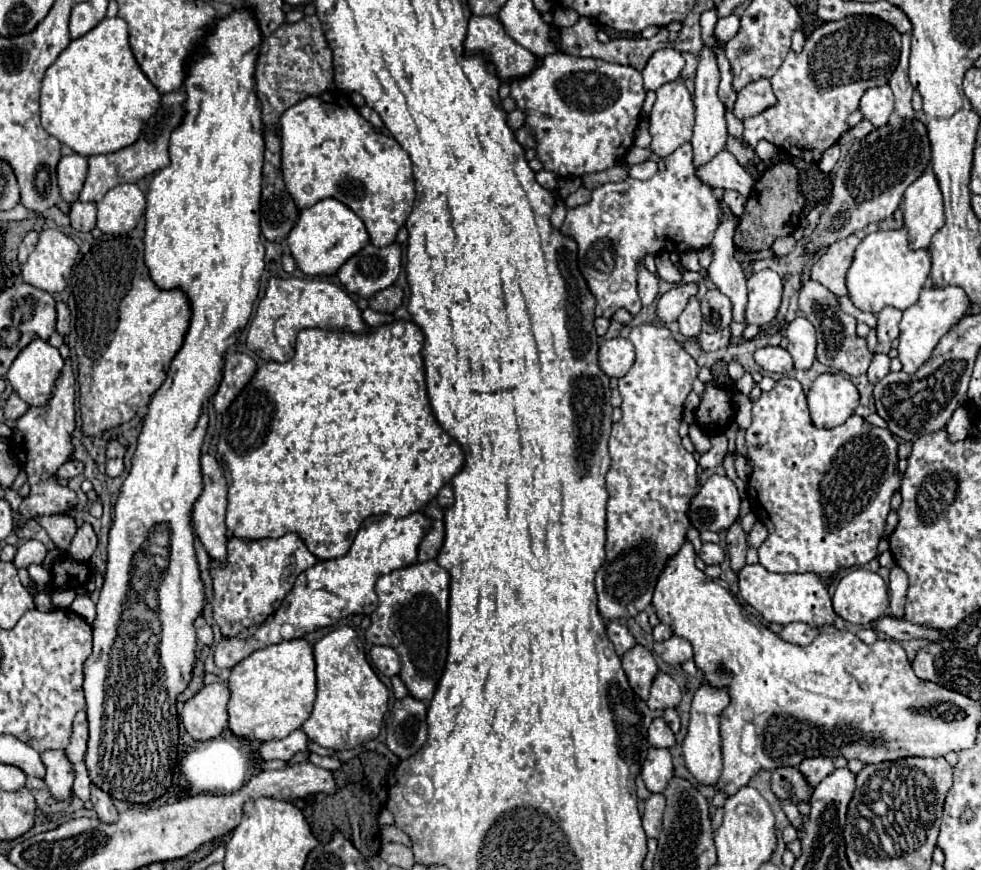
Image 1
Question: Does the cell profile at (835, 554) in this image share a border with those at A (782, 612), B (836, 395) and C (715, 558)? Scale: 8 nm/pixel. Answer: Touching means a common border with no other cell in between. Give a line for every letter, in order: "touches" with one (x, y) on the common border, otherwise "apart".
A: touches (795, 572)
B: touches (814, 423)
C: apart

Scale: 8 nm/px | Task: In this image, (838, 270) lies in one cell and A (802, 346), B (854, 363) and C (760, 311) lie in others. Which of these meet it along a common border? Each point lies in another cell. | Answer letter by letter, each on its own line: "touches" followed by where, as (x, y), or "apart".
A: apart
B: touches (825, 286)
C: apart

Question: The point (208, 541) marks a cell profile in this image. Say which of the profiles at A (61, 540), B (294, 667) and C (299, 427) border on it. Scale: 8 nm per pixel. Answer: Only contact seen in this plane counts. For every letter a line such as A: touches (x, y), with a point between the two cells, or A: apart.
A: apart
B: apart
C: touches (226, 494)

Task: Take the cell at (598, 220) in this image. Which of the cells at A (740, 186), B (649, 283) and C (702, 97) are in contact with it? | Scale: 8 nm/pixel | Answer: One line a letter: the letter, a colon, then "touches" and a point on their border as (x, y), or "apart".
A: touches (700, 179)
B: touches (637, 285)
C: touches (691, 155)

